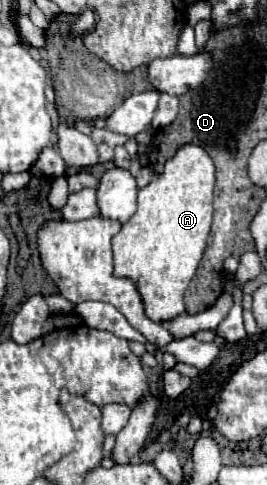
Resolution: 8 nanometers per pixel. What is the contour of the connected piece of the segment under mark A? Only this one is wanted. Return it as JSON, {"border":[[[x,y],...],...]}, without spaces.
{"border":[[[184,144],[166,162],[162,174],[138,190],[138,210],[112,238],[114,274],[132,278],[142,294],[148,318],[156,322],[184,314],[184,292],[206,250],[212,222],[214,162],[202,146]]]}

